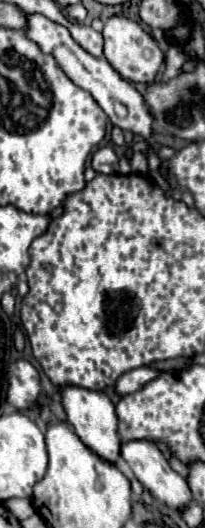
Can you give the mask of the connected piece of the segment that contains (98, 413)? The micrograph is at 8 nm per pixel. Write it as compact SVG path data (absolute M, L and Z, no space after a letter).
M76 385L62 387L60 397L62 397L62 405L66 409L68 423L74 427L76 435L94 453L98 453L102 459L114 463L118 459L118 455L120 455L120 437L118 437L118 431L116 431L116 425L118 425L116 409L114 409L114 403L110 401L110 397L104 395L102 391L88 391L88 389L76 387Z

